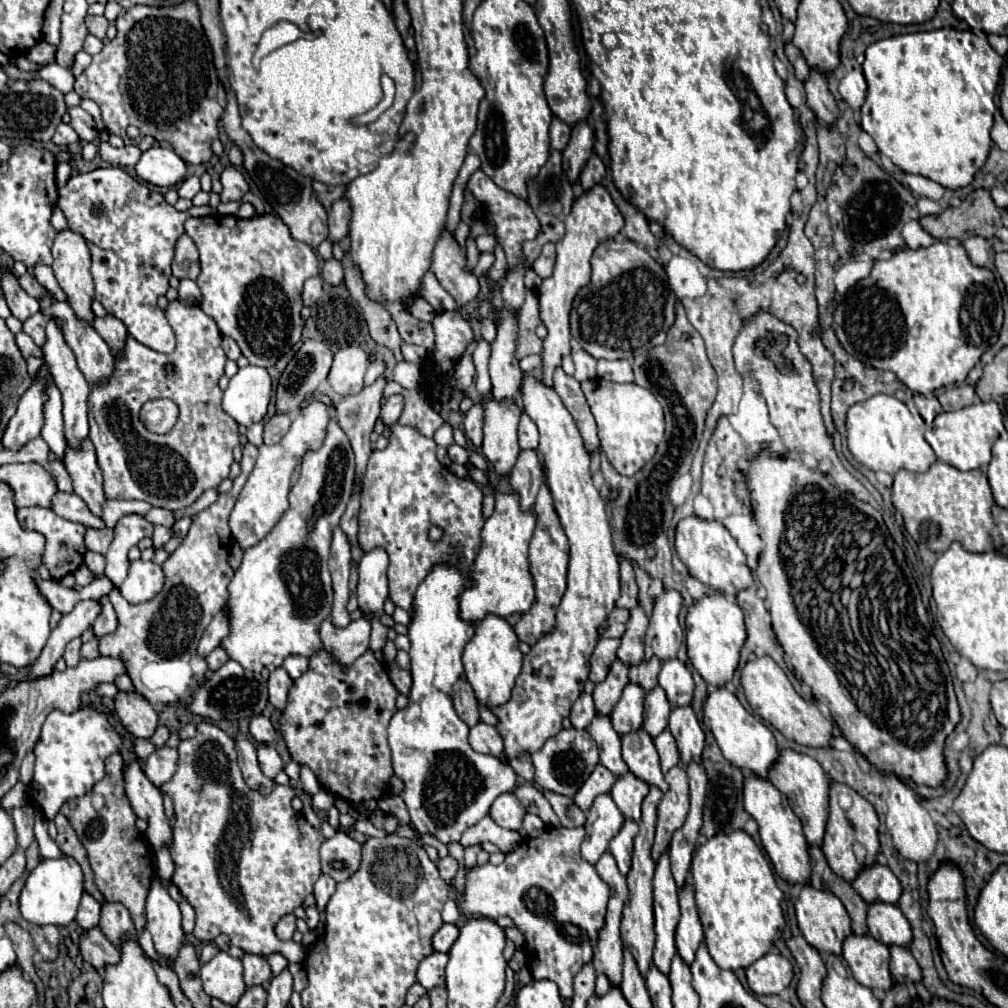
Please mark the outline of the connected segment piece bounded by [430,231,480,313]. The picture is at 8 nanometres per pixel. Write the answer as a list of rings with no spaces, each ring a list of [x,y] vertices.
[[[444,231],[440,241],[436,243],[430,271],[438,277],[440,285],[454,297],[458,305],[456,313],[462,313],[462,307],[472,301],[480,291],[478,277],[472,273],[464,273],[464,261],[464,251],[458,247],[456,239]]]

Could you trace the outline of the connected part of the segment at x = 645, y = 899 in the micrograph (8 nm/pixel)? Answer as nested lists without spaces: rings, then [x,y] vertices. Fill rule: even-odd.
[[[650,787],[648,797],[642,803],[642,819],[640,819],[640,833],[634,839],[634,855],[632,855],[632,869],[626,875],[628,879],[628,889],[630,889],[630,901],[624,909],[622,915],[622,945],[624,949],[628,949],[638,965],[638,971],[642,973],[642,977],[646,977],[646,973],[650,971],[650,963],[652,963],[652,953],[654,953],[654,943],[656,943],[656,933],[654,933],[654,911],[652,911],[652,903],[654,903],[654,889],[652,889],[652,877],[654,877],[654,861],[650,859],[650,847],[654,843],[654,829],[656,829],[656,811],[658,811],[658,803],[662,799],[662,791],[658,791],[658,787]]]

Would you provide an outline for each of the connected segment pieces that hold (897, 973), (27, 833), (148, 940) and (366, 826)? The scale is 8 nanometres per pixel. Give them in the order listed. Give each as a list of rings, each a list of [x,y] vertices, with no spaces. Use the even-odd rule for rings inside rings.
[[[890,945],[890,973],[898,983],[906,983],[908,979],[910,981],[922,979],[920,967],[916,959],[910,955],[908,947],[898,947],[898,945]]]
[[[20,807],[12,811],[12,819],[14,819],[14,827],[16,827],[16,835],[18,835],[18,847],[22,851],[28,849],[28,845],[34,841],[34,809],[32,807]]]
[[[144,929],[140,934],[139,934],[139,943],[145,953],[152,959],[156,959],[160,965],[164,965],[162,963],[162,959],[160,959],[160,956],[156,953],[156,950],[154,948],[154,943],[152,940],[152,937],[150,933]]]
[[[364,819],[364,821],[356,821],[354,823],[354,827],[352,829],[356,829],[356,831],[360,831],[360,833],[364,833],[366,836],[370,837],[384,837],[384,835],[387,835],[385,831],[382,831],[382,829],[376,829],[368,819]]]

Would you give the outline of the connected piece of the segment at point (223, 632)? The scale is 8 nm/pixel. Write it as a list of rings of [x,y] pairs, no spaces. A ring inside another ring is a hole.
[[[220,611],[212,621],[210,625],[206,627],[200,643],[198,643],[198,655],[200,657],[208,657],[208,653],[212,649],[216,649],[220,645],[220,641],[228,635],[228,627],[226,627],[226,613]]]

